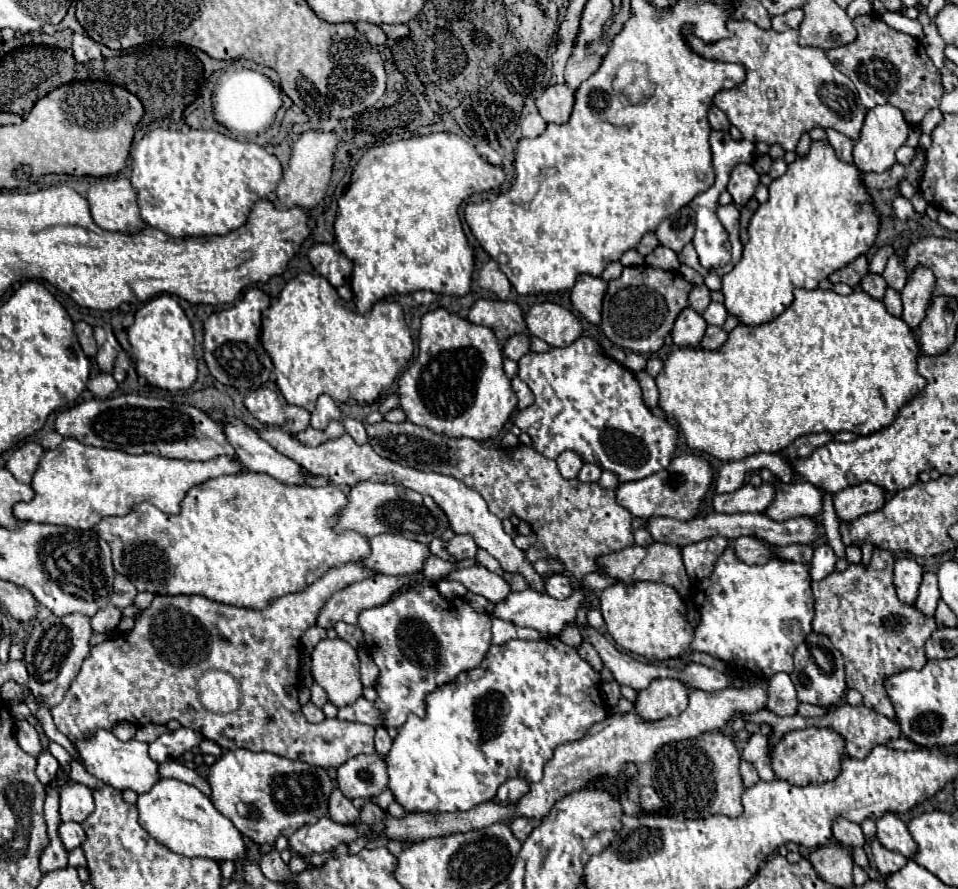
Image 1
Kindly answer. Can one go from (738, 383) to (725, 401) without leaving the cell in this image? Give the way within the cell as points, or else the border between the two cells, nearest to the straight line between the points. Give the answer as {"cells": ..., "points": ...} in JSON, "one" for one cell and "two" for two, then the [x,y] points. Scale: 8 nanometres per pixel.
{"cells":"one","points":[[729,391]]}

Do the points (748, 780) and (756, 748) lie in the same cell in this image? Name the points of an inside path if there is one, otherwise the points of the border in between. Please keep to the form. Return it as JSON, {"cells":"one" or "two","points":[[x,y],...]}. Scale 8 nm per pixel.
{"cells":"two","points":[[742,760],[749,761],[749,763],[752,763],[755,766],[755,769],[759,774],[760,780]]}

